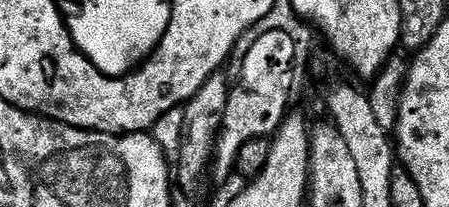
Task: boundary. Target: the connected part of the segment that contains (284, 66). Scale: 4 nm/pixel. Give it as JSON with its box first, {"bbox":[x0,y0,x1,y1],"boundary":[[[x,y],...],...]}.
{"bbox":[212,29,293,181],"boundary":[[[281,29],[273,30],[261,37],[252,49],[241,56],[242,68],[238,71],[238,88],[229,92],[224,109],[222,128],[214,147],[212,175],[221,181],[235,170],[238,154],[244,145],[253,139],[273,136],[288,114],[289,90],[293,71],[292,38]]]}

